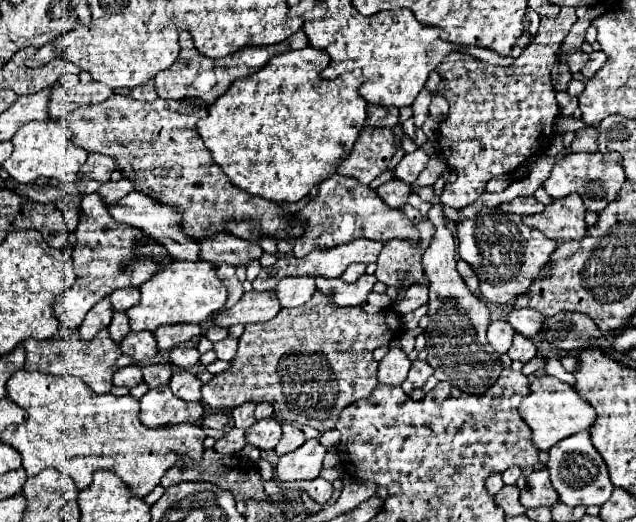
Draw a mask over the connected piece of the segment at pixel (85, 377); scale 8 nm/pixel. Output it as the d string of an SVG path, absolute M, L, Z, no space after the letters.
M78 329L70 331L66 339L48 339L48 341L36 341L26 339L26 371L40 371L48 375L76 375L80 377L94 393L110 393L112 389L112 375L114 375L114 363L122 355L120 345L114 343L108 329L100 329L92 341L84 341L78 335Z

